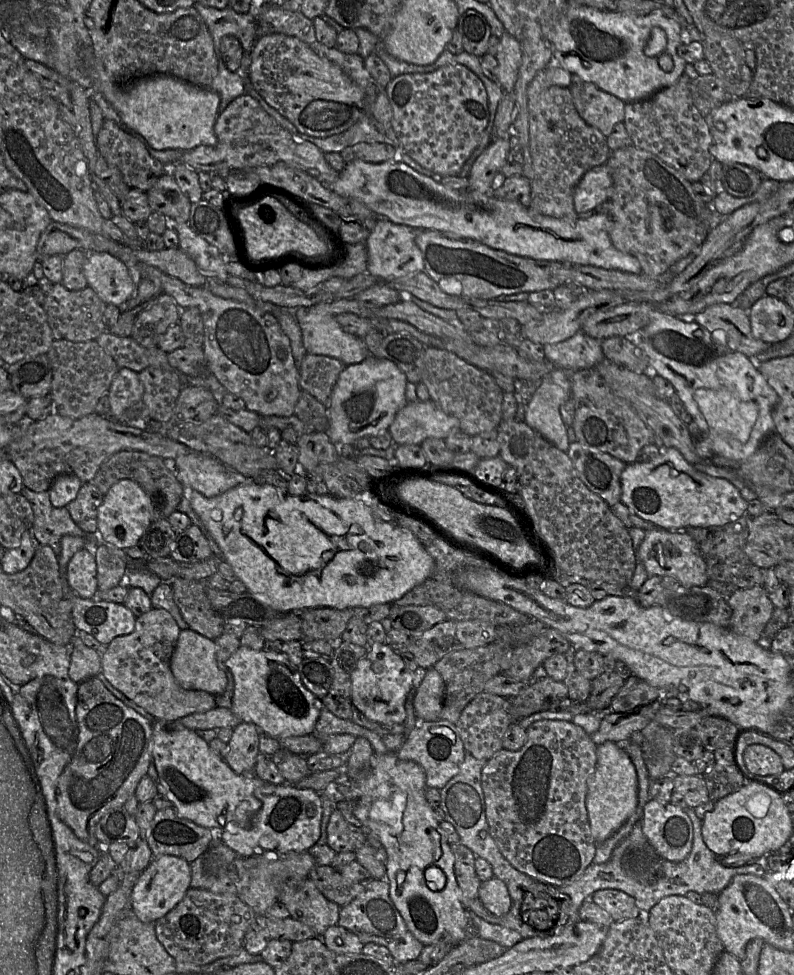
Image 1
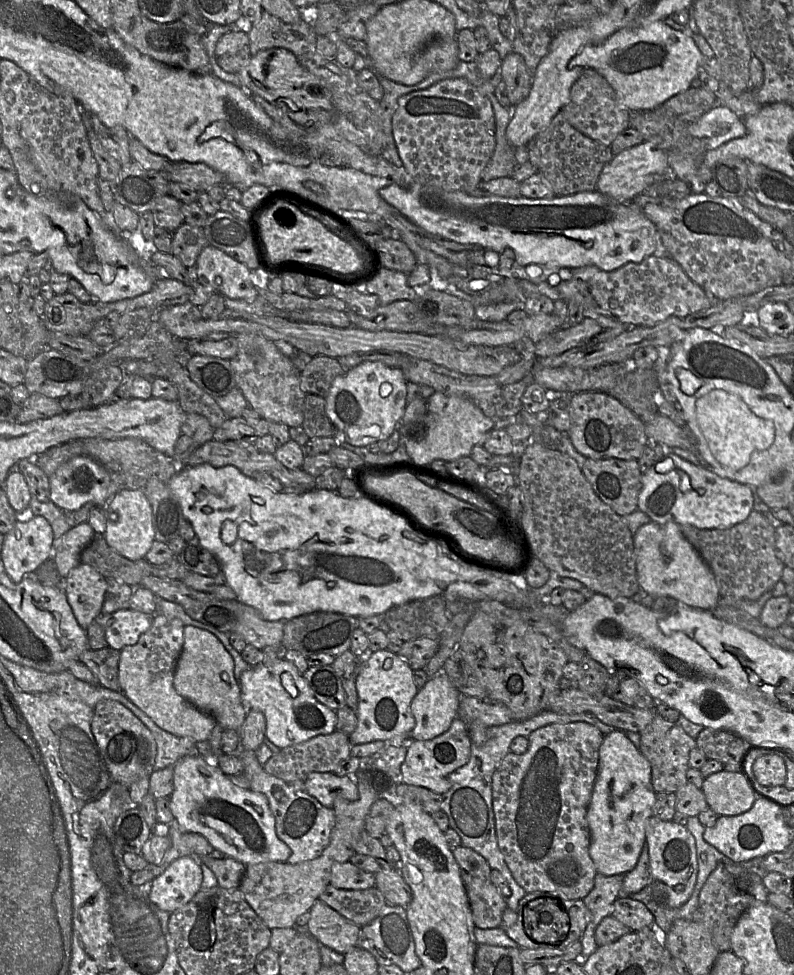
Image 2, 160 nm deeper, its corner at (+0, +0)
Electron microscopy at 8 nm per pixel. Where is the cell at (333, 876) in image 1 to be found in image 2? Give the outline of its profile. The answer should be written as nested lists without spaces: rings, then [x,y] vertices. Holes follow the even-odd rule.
[[[328,884],[319,898],[359,927],[372,922],[388,904],[376,887],[363,890],[345,890]]]

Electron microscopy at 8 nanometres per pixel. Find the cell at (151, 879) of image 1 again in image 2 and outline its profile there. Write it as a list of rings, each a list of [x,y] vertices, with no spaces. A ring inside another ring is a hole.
[[[190,856],[174,860],[165,871],[152,880],[148,895],[149,899],[161,910],[174,912],[187,904],[200,891],[203,881],[201,865]]]

